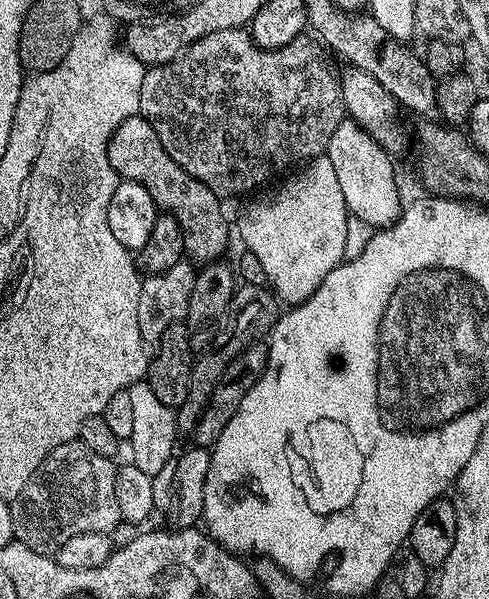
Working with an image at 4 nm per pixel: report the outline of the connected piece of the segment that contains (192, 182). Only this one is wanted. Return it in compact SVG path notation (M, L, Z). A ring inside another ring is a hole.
M138 114L127 118L113 131L109 140L109 161L118 177L134 180L143 186L162 213L177 219L185 231L185 255L190 261L213 262L224 257L221 255L229 244L229 224L221 209L222 201L169 157L167 150L163 150L163 142L159 142L155 130L144 116Z

